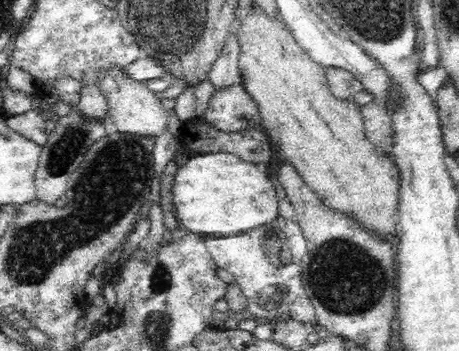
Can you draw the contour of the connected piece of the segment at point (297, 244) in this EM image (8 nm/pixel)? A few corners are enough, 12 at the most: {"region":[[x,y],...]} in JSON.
{"region":[[296,218],[204,241],[253,317],[304,295],[308,246]]}

